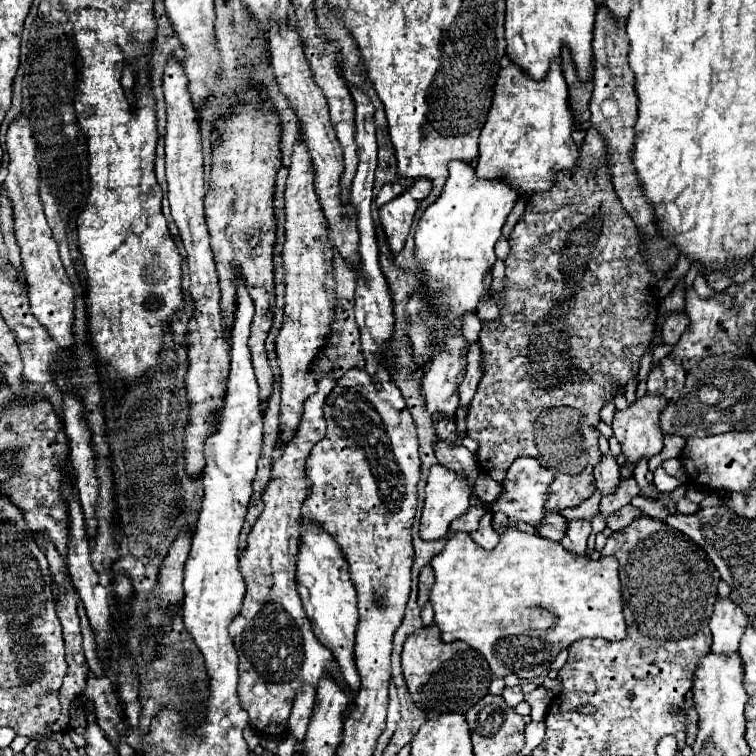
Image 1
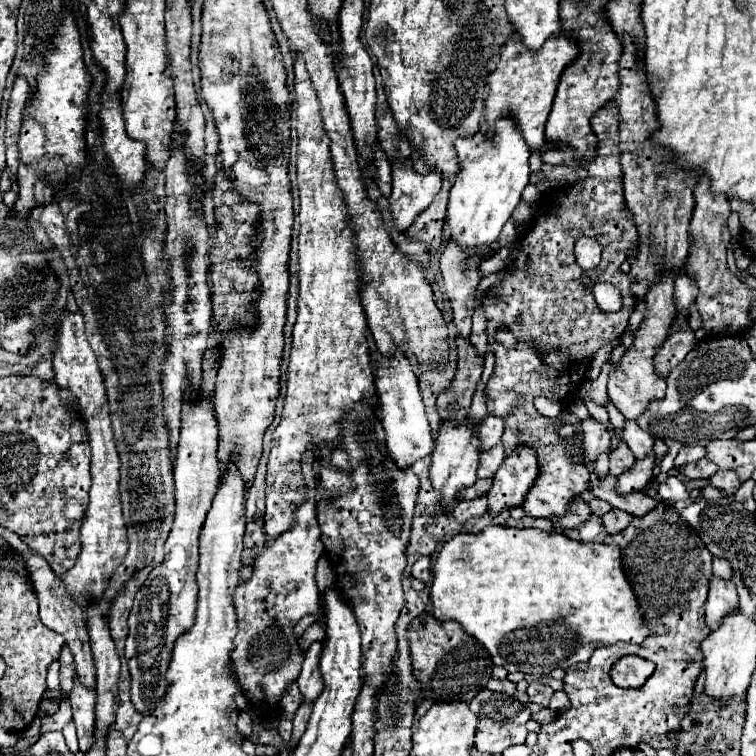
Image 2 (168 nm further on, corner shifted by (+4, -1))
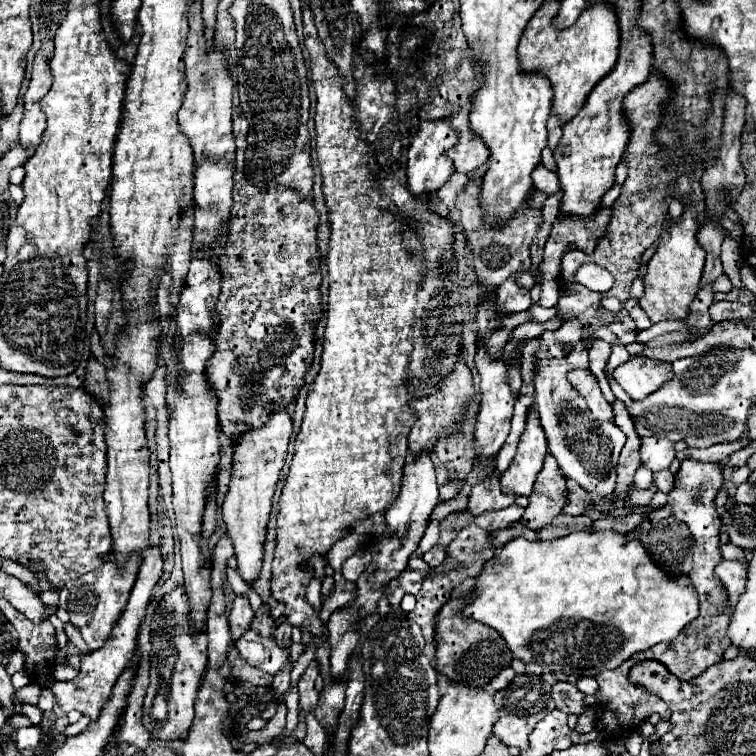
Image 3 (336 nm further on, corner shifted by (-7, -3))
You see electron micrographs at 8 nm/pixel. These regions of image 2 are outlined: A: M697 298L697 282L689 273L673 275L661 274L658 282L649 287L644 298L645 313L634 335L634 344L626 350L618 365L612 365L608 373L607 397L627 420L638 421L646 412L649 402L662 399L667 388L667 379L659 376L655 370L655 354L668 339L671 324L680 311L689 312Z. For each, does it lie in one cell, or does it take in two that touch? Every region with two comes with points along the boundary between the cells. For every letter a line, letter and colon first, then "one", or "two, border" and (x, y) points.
A: two, border (675, 275), (672, 300), (677, 312)

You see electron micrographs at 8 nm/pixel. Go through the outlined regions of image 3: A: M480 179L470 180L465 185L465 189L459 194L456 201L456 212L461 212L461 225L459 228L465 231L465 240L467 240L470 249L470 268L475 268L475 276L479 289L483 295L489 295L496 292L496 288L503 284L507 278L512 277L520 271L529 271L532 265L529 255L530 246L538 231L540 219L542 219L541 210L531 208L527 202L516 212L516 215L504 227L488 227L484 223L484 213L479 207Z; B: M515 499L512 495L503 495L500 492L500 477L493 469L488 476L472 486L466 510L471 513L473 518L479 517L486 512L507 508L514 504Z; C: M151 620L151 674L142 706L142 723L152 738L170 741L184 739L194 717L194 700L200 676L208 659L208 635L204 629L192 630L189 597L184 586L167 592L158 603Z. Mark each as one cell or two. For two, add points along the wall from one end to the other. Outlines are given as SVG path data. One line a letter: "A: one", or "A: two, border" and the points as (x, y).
A: one
B: one
C: one

